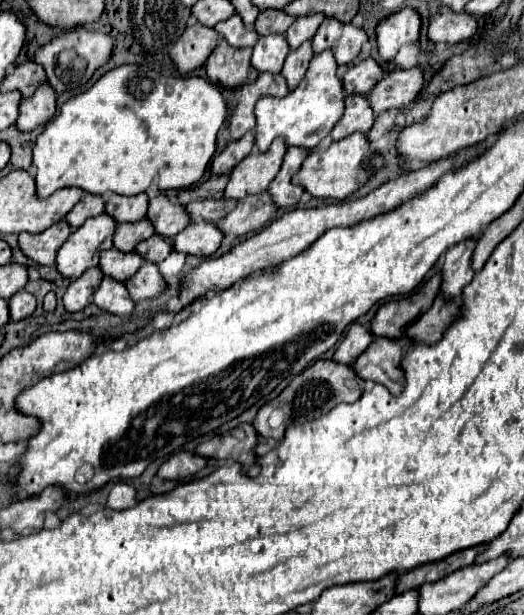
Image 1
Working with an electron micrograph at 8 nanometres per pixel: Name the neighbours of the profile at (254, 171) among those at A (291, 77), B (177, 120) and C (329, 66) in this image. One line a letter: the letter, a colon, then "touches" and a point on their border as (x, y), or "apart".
A: apart
B: apart
C: touches (271, 144)

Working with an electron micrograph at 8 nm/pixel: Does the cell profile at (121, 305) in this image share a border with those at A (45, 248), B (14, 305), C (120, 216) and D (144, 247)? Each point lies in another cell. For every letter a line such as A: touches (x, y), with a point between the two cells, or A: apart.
A: apart
B: apart
C: apart
D: apart

